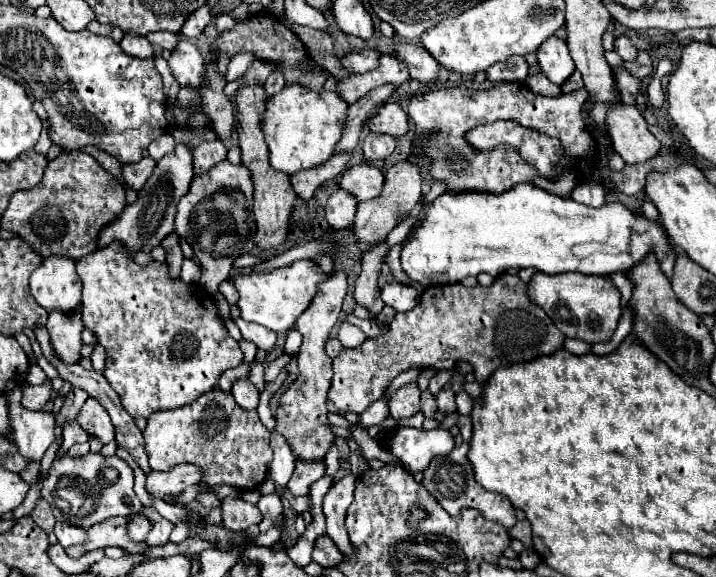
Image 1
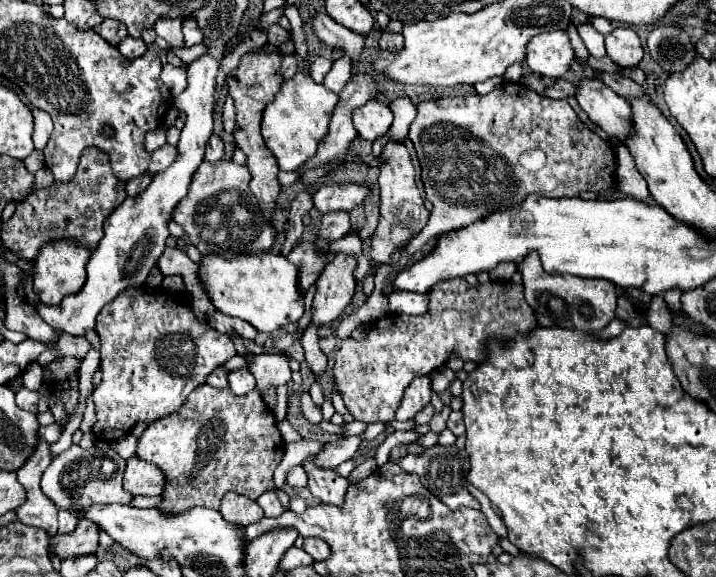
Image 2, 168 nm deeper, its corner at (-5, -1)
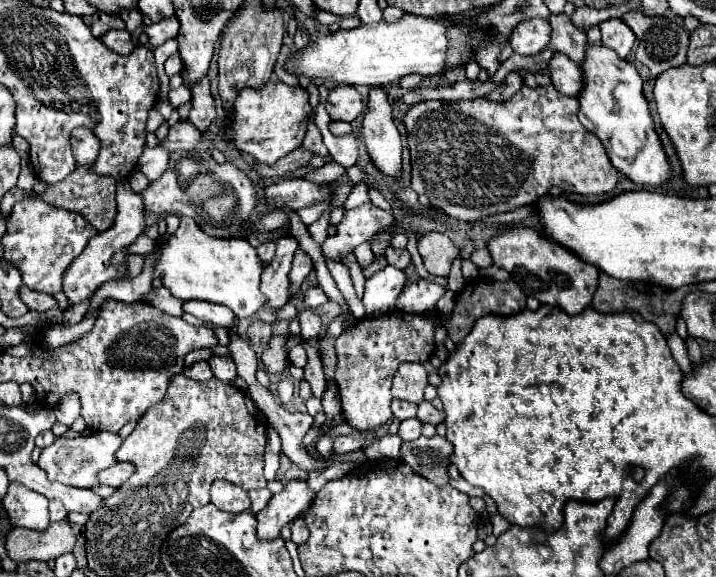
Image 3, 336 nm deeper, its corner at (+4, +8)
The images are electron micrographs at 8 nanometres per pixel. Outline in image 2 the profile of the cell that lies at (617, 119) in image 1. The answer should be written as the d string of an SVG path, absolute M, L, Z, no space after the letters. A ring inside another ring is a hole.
M583 78L577 82L575 98L587 118L605 130L607 136L621 140L629 132L629 104L609 86L593 78Z

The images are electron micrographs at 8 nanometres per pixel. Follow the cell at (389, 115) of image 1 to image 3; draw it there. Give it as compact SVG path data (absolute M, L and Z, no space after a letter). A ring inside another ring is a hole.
M340 85L330 91L330 97L326 101L328 115L334 121L348 121L352 123L364 113L364 99L362 95L348 85Z

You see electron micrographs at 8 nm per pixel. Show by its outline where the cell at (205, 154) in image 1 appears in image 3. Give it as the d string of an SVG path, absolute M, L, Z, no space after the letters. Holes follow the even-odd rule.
M202 79L200 83L196 83L192 87L192 111L188 121L200 129L200 133L204 133L208 129L208 125L216 119L216 111L214 111L214 99L210 95L210 85L208 79Z

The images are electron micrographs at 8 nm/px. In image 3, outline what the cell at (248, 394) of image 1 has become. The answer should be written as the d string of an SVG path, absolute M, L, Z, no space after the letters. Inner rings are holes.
M212 357L210 361L210 367L212 367L212 371L214 371L214 377L216 379L220 379L220 381L224 381L224 383L234 383L236 381L236 365L232 363L232 359L230 357Z

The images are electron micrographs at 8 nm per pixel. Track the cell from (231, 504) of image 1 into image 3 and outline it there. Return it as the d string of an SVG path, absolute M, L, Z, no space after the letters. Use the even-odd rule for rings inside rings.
M222 479L212 483L212 503L220 511L228 511L228 513L242 513L250 509L248 493L242 487L222 481Z

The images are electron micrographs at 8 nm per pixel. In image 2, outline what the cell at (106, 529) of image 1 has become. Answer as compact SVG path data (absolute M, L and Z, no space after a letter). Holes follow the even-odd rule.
M79 520L77 528L69 534L55 534L49 544L49 554L57 556L59 560L93 554L99 546L99 528L89 524L89 520Z

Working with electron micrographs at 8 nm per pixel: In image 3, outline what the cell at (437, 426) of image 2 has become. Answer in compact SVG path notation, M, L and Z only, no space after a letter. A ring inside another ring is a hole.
M412 417L412 419L406 419L406 421L402 421L402 425L400 425L400 431L398 431L398 435L402 437L402 441L410 441L410 439L418 439L420 435L422 435L422 423L416 419L416 417Z

